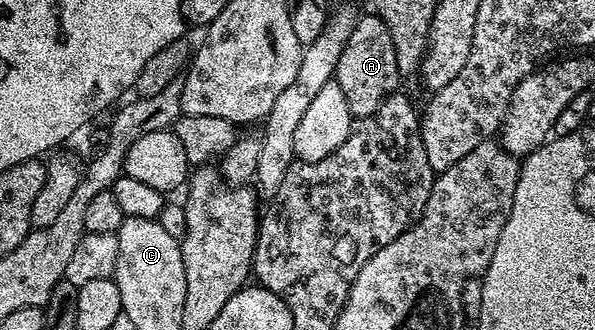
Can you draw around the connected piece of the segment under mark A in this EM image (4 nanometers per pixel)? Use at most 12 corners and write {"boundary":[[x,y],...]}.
{"boundary":[[358,16],[335,79],[354,118],[398,88],[381,17]]}

